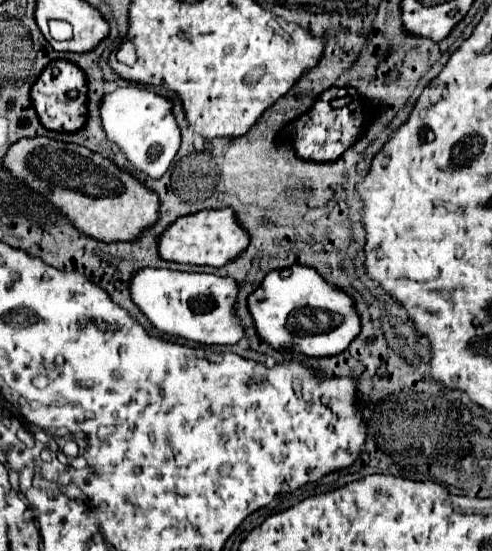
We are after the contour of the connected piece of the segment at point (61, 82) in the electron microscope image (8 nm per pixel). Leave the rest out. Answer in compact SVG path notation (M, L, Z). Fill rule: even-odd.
M61 59L51 63L51 67L45 67L39 81L31 89L31 101L43 127L51 131L61 131L61 133L63 131L77 133L87 123L87 91L89 89L87 89L85 73L75 63Z

